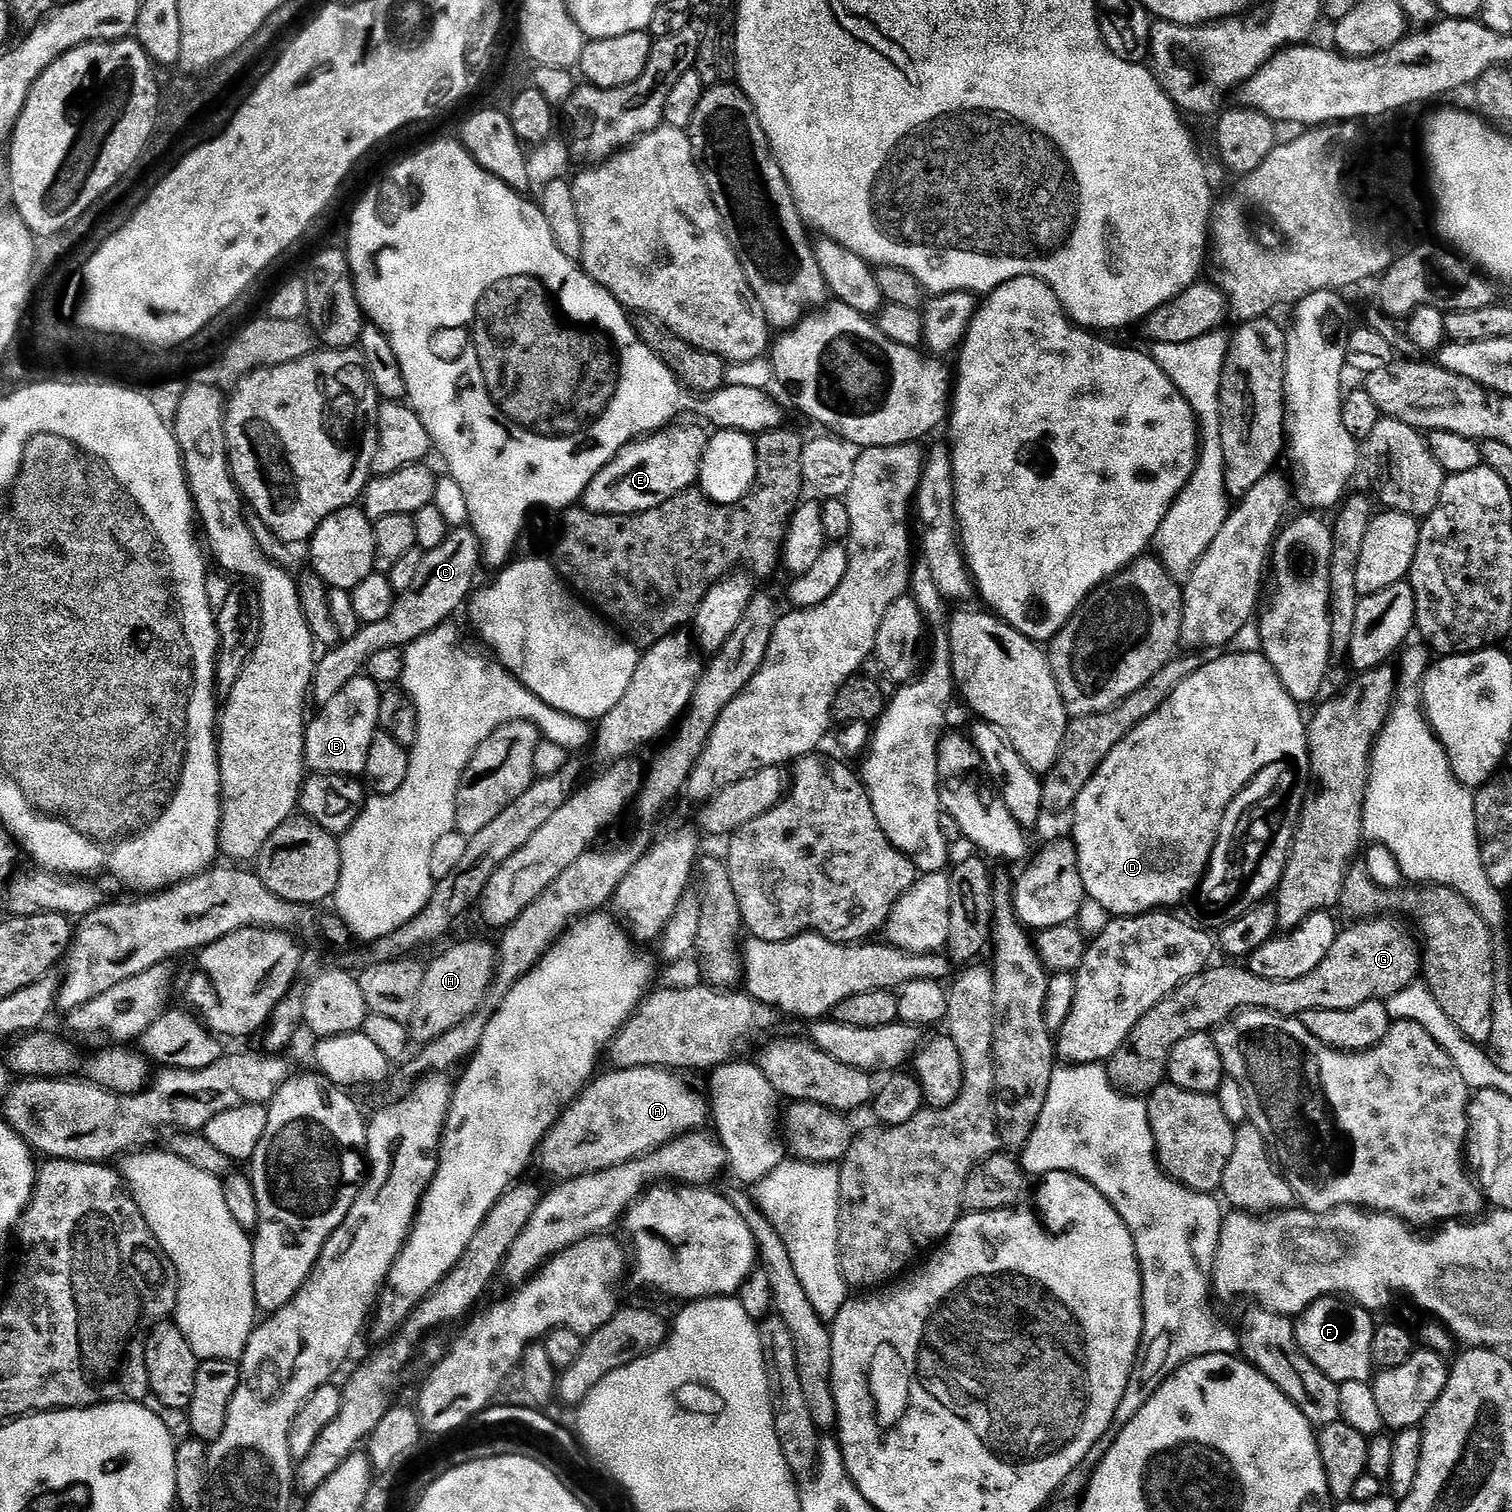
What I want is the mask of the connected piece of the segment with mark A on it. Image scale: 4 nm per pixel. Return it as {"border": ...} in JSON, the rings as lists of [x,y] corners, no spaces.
{"border":[[[621,1068],[619,1070],[608,1070],[608,1073],[605,1074],[605,1076],[597,1075],[595,1079],[591,1081],[585,1087],[584,1091],[580,1093],[579,1096],[576,1097],[575,1100],[572,1101],[571,1105],[567,1108],[565,1108],[564,1113],[560,1115],[560,1119],[557,1120],[556,1125],[553,1126],[548,1131],[548,1135],[544,1138],[544,1143],[542,1145],[542,1156],[544,1152],[544,1160],[546,1163],[548,1163],[548,1168],[550,1171],[553,1172],[554,1175],[556,1175],[556,1178],[571,1178],[573,1176],[585,1176],[586,1174],[590,1174],[591,1172],[601,1172],[602,1170],[606,1170],[607,1168],[612,1168],[616,1164],[625,1164],[626,1162],[630,1162],[631,1160],[639,1160],[641,1156],[646,1156],[650,1152],[656,1152],[658,1149],[662,1147],[663,1144],[669,1144],[671,1140],[677,1140],[678,1137],[684,1136],[687,1134],[687,1132],[699,1132],[701,1129],[705,1127],[704,1123],[708,1122],[710,1120],[710,1100],[709,1097],[706,1095],[706,1097],[703,1096],[702,1093],[699,1092],[696,1088],[691,1088],[690,1085],[687,1084],[686,1081],[683,1080],[683,1075],[677,1074],[675,1071],[669,1070],[667,1068]]]}

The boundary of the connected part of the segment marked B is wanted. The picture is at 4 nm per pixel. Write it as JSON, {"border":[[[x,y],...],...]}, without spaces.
{"border":[[[367,674],[348,680],[330,702],[319,709],[316,717],[309,719],[304,733],[304,762],[313,773],[329,776],[363,777],[366,757],[370,754],[370,742],[380,728],[378,706],[381,685]]]}

